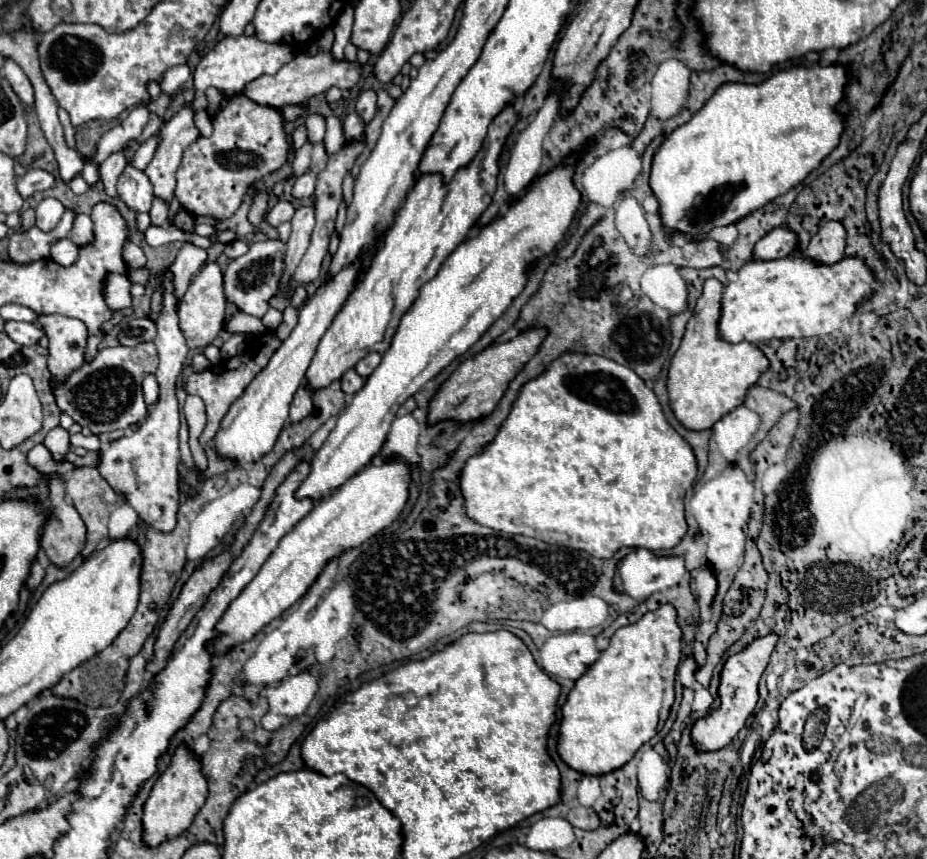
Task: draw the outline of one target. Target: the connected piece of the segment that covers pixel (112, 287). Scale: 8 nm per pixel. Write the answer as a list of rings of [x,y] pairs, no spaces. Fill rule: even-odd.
[[[109,273],[105,277],[105,303],[113,311],[121,311],[125,307],[131,307],[131,295],[129,295],[131,281],[127,275]]]

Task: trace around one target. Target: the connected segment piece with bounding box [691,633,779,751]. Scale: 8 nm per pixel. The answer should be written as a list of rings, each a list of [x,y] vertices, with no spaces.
[[[769,633],[765,637],[757,637],[753,643],[749,643],[743,651],[731,655],[723,669],[721,669],[721,683],[719,683],[719,707],[715,711],[711,711],[709,715],[697,719],[691,727],[691,741],[695,745],[697,751],[717,751],[717,749],[723,749],[725,745],[731,743],[731,739],[745,727],[745,721],[747,717],[751,715],[751,711],[755,709],[757,705],[757,699],[759,699],[759,693],[757,693],[757,683],[769,663],[769,657],[775,649],[779,641],[779,635],[777,633]]]

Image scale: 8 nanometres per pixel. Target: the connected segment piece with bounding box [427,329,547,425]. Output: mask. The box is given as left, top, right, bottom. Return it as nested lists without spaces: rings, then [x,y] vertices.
[[[529,329],[519,333],[507,343],[501,345],[489,345],[481,353],[465,359],[447,381],[441,383],[435,397],[429,401],[429,413],[427,423],[435,425],[439,421],[457,421],[457,423],[469,423],[477,421],[481,417],[487,417],[503,397],[509,381],[523,369],[523,365],[537,353],[541,341],[545,339],[545,329]]]

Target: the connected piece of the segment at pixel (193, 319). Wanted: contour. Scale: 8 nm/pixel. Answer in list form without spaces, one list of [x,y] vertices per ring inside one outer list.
[[[209,261],[191,281],[181,305],[179,305],[179,327],[191,349],[207,347],[223,329],[225,323],[225,295],[223,292],[223,274],[219,265]]]

